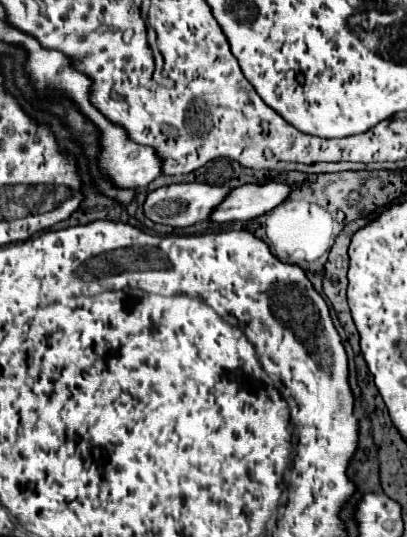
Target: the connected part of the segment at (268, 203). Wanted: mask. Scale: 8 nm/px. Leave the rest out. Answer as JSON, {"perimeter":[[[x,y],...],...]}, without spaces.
{"perimeter":[[[282,182],[268,184],[244,184],[230,190],[230,196],[218,204],[216,212],[208,216],[212,222],[234,222],[234,220],[252,220],[262,214],[268,214],[272,208],[282,204],[290,194],[290,186]]]}

